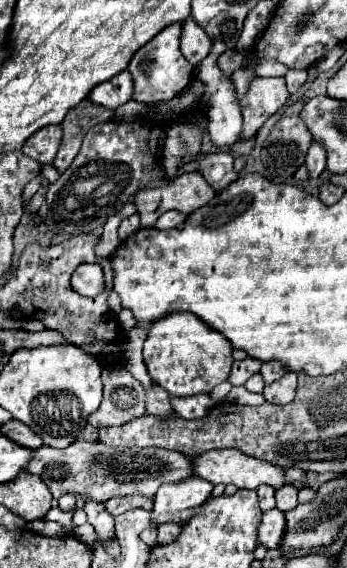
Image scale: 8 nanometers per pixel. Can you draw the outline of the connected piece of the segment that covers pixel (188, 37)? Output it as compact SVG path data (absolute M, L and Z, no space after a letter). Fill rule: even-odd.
M188 18L182 24L182 34L180 34L180 52L184 54L184 58L192 66L198 66L204 60L204 56L208 56L210 48L212 42L208 42L208 34L192 18Z

